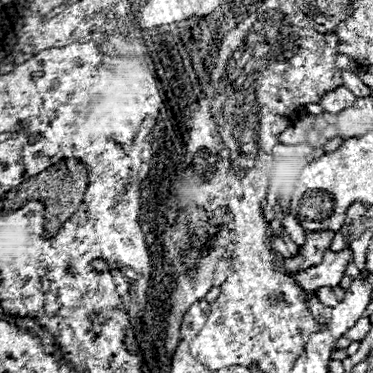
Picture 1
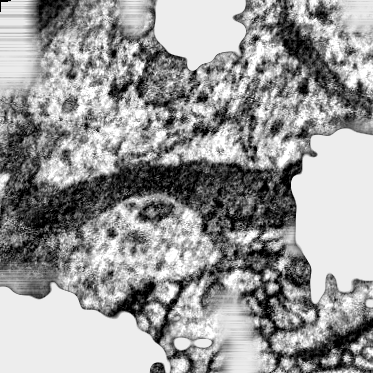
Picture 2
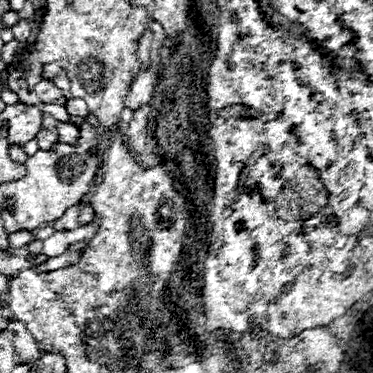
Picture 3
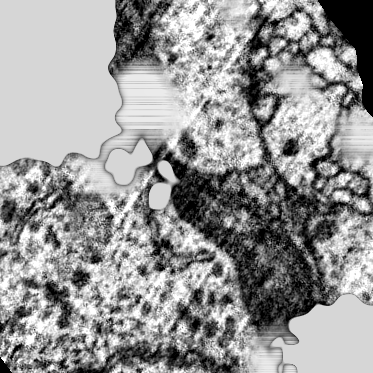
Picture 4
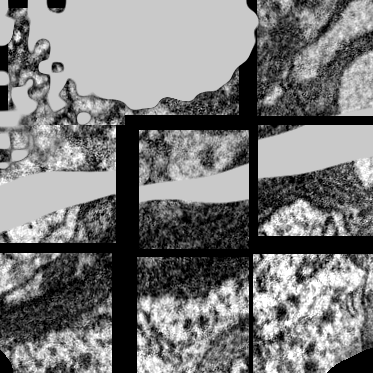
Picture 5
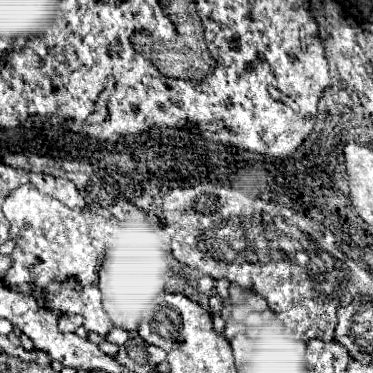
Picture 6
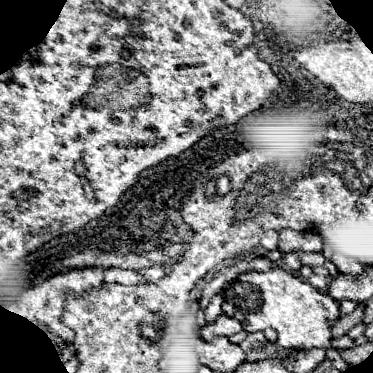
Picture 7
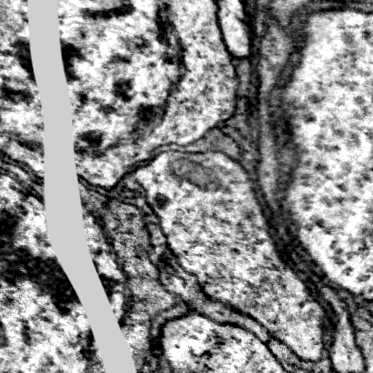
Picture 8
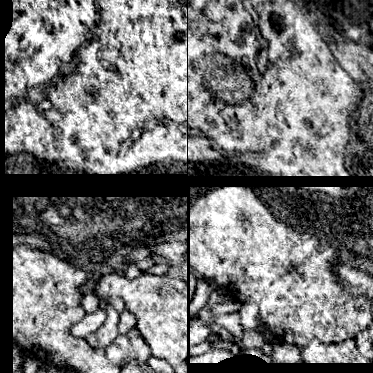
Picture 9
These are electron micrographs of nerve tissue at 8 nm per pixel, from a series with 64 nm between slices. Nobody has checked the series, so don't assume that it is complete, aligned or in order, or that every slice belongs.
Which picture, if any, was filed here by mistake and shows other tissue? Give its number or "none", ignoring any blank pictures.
8

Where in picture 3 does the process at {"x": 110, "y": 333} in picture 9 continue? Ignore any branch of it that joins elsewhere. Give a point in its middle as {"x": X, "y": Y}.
{"x": 47, "y": 93}

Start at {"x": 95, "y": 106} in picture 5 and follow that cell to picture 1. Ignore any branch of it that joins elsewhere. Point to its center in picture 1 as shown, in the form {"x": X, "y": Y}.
{"x": 318, "y": 242}

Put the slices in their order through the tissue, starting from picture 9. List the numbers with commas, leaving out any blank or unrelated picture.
9, 4, 2, 3, 7, 1, 6, 5

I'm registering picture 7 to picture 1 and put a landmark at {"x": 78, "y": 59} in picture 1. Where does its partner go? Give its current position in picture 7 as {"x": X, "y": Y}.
{"x": 222, "y": 23}

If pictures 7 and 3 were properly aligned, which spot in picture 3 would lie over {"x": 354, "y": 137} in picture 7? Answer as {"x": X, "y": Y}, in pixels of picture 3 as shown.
{"x": 128, "y": 351}

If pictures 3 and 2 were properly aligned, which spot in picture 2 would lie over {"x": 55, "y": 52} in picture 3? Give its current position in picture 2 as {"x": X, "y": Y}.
{"x": 329, "y": 309}

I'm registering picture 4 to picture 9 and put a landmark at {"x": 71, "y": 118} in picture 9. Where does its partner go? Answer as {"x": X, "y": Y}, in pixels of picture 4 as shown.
{"x": 214, "y": 315}

